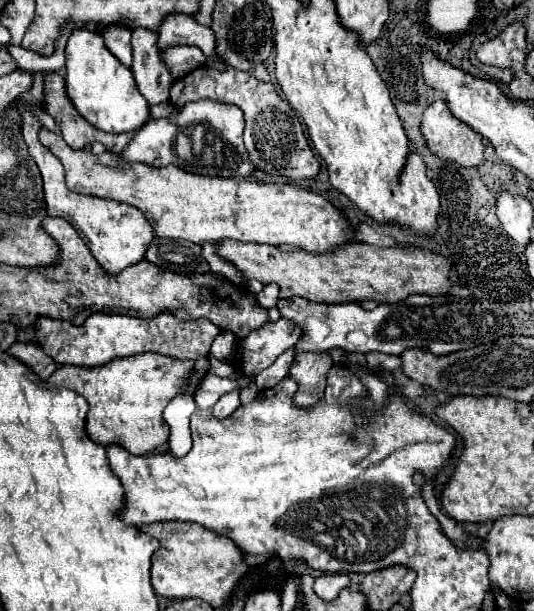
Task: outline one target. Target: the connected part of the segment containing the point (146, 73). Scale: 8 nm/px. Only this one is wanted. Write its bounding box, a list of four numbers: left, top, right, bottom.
[131,28,173,104]

